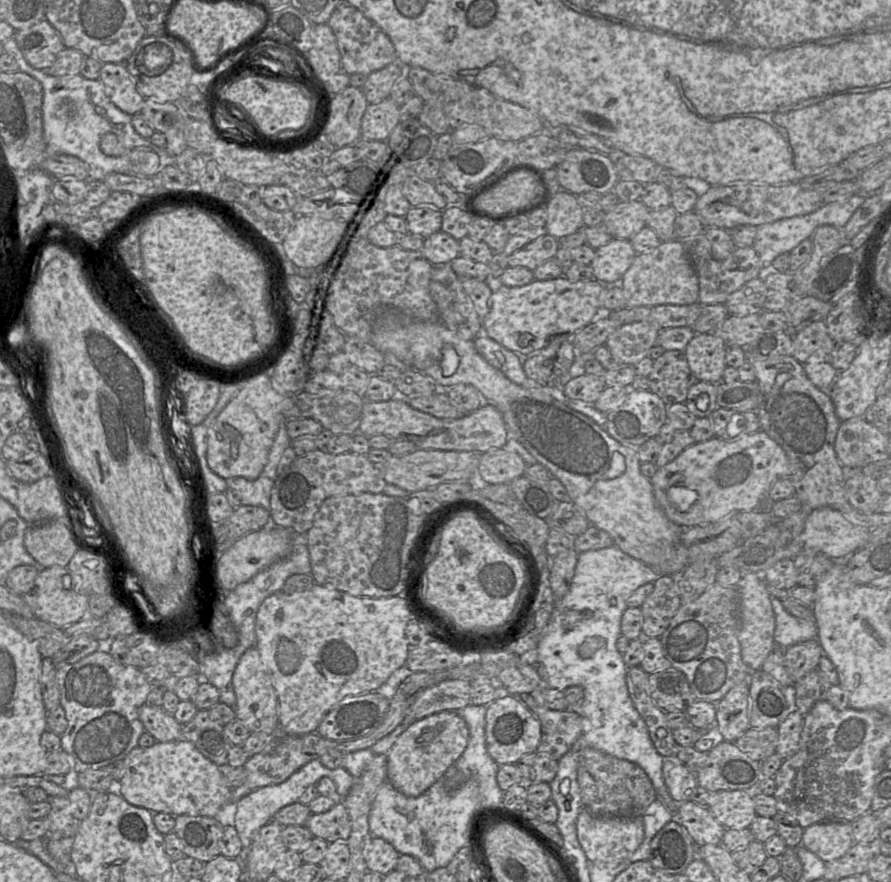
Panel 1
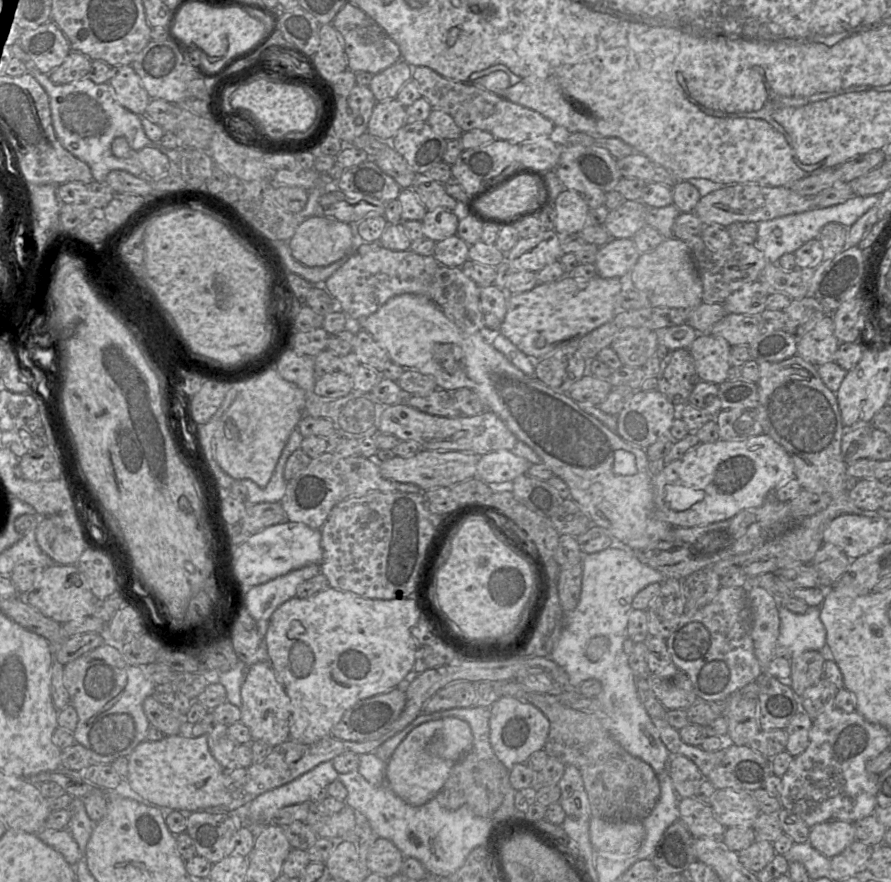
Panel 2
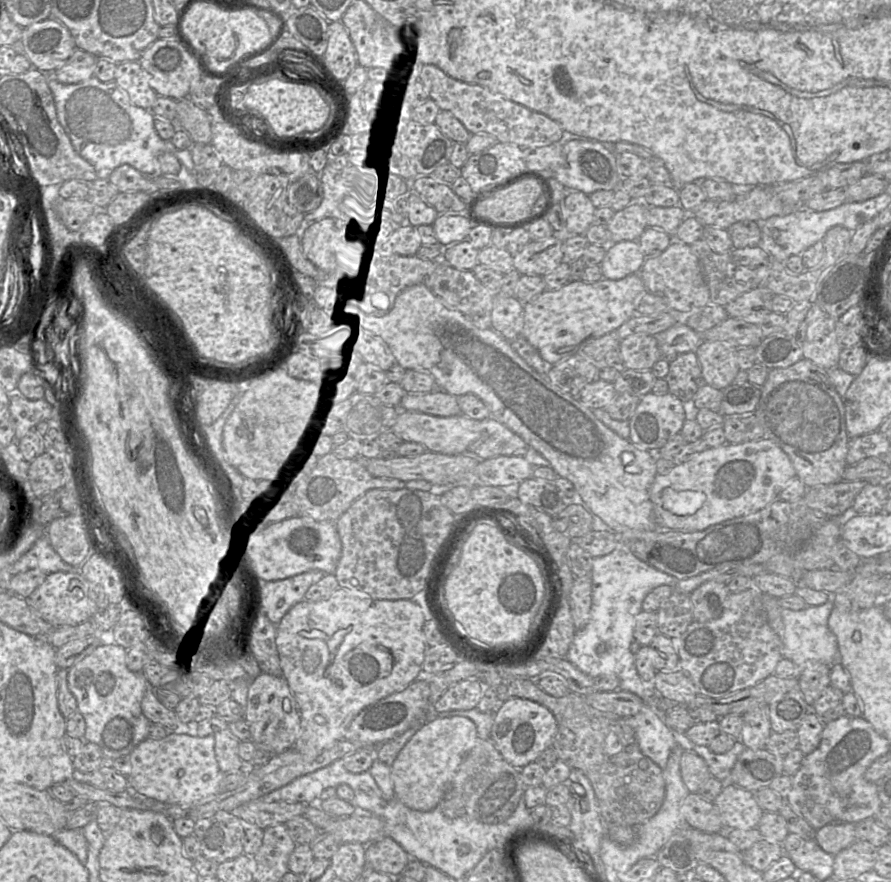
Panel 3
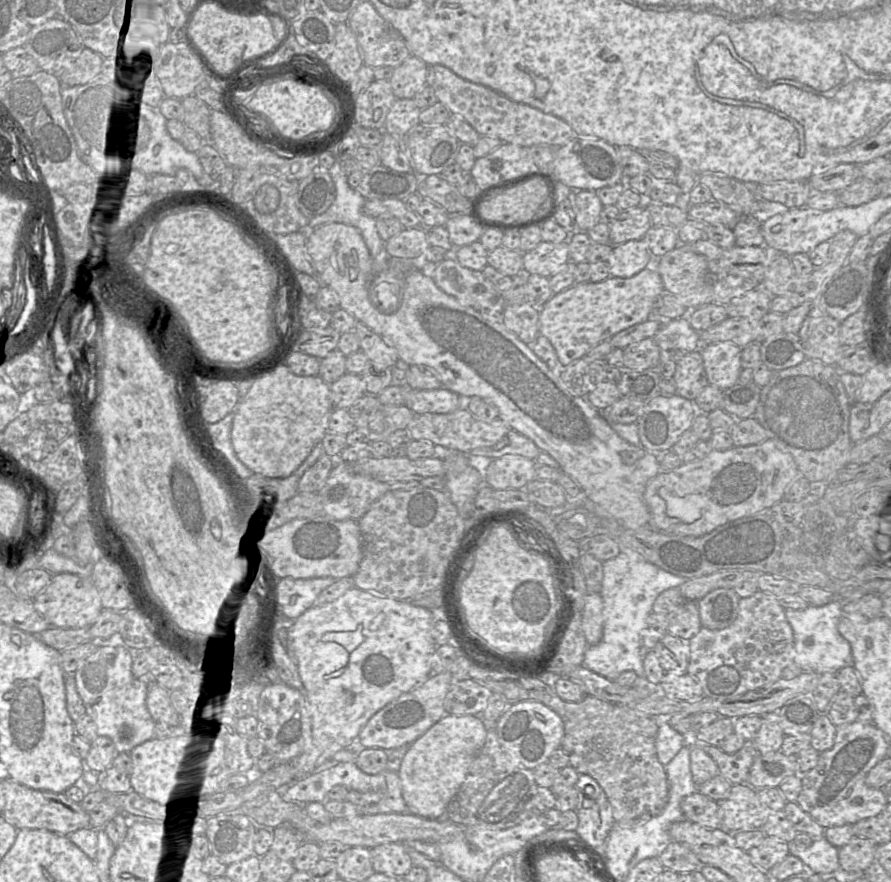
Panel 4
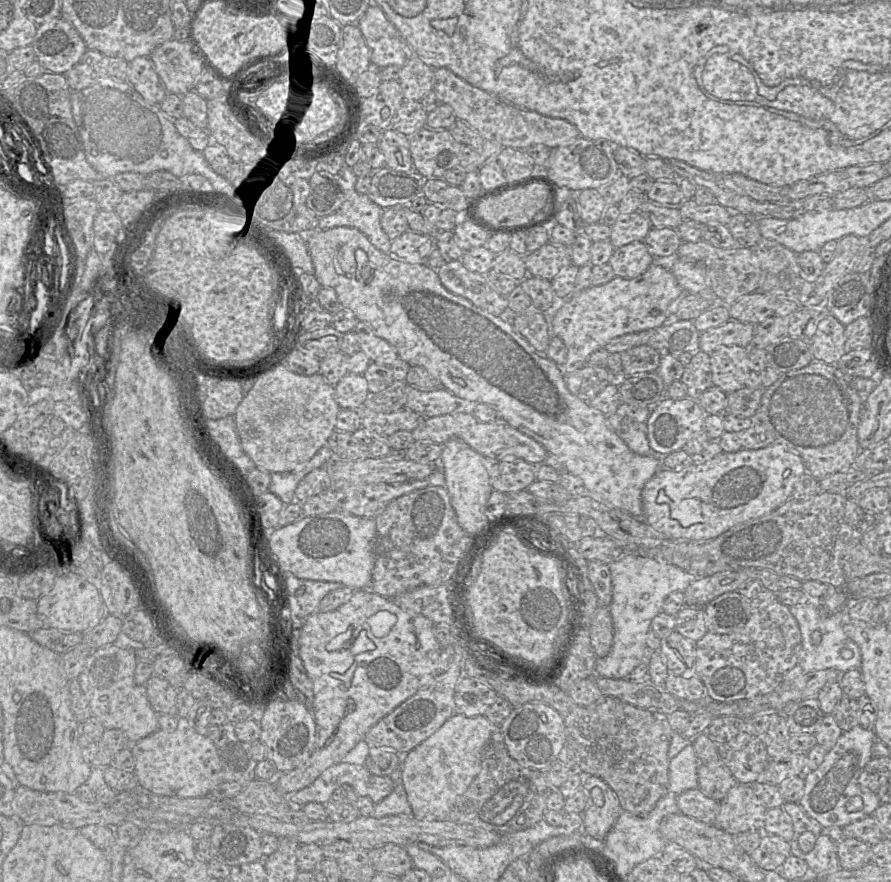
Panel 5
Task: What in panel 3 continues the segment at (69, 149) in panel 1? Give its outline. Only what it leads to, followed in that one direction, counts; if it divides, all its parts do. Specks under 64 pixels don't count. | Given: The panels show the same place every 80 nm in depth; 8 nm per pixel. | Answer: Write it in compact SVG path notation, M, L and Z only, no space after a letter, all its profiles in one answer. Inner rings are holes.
M55 73L47 75L47 84L53 94L57 118L68 135L75 151L95 169L97 178L108 179L114 169L128 164L144 175L159 172L159 155L172 153L189 172L193 172L194 164L190 149L177 149L170 140L163 140L154 127L155 115L149 109L134 105L127 93L115 82L102 82L97 77L78 83L64 84L56 80Z

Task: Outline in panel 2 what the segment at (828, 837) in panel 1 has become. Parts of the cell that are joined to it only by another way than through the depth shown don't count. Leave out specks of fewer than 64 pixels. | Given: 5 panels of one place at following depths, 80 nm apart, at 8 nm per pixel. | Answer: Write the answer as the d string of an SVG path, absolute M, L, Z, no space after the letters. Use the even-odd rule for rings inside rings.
M833 820L810 828L808 843L825 857L843 852L856 840L853 822Z

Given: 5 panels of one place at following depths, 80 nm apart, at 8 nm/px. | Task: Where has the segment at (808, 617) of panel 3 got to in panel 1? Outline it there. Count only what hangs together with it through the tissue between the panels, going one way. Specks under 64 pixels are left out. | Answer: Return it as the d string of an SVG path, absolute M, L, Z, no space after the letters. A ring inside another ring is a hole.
M771 596L771 604L775 614L775 644L789 647L800 642L816 639L817 625L815 620L804 620L789 614L781 601Z

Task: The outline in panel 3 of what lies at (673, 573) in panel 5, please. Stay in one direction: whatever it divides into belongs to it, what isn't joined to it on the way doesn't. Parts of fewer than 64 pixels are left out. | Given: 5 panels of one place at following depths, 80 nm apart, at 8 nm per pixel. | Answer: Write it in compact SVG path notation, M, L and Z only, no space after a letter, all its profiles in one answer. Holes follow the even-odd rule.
M626 547L593 559L592 605L590 619L584 628L577 630L566 658L590 677L616 676L619 689L639 696L644 702L655 698L655 690L643 681L636 670L630 645L634 641L635 617L642 611L644 598L661 585L674 587L678 579L639 560Z

